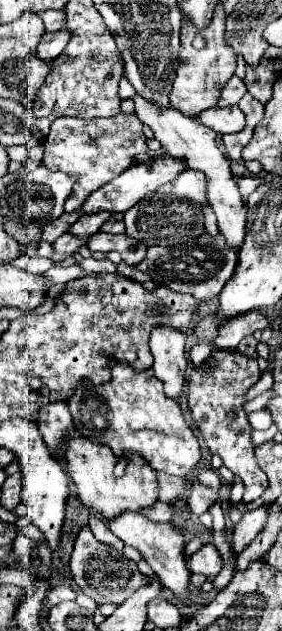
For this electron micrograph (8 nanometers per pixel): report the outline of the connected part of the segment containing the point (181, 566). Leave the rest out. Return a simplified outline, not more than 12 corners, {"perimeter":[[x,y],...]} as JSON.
{"perimeter":[[141,513],[105,523],[189,605],[185,537]]}

